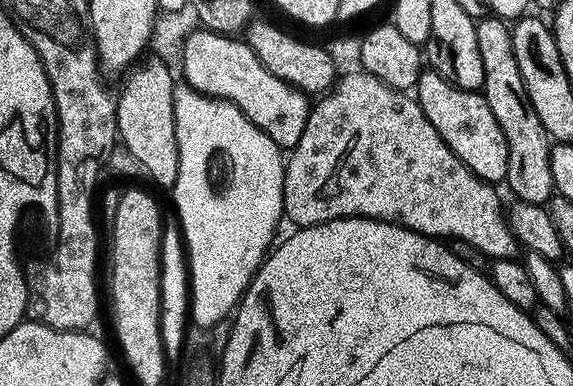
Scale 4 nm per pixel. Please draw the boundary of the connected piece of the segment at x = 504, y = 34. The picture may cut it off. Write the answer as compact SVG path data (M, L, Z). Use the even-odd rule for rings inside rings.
M484 16L476 21L475 31L477 49L481 51L481 68L485 68L481 93L497 124L501 124L501 132L505 132L505 144L509 148L505 186L521 201L539 206L550 203L555 194L553 168L549 168L552 143L541 120L537 120L537 112L533 112L533 104L529 104L529 96L521 80L521 68L517 68L517 56L513 56L511 26L504 19Z

